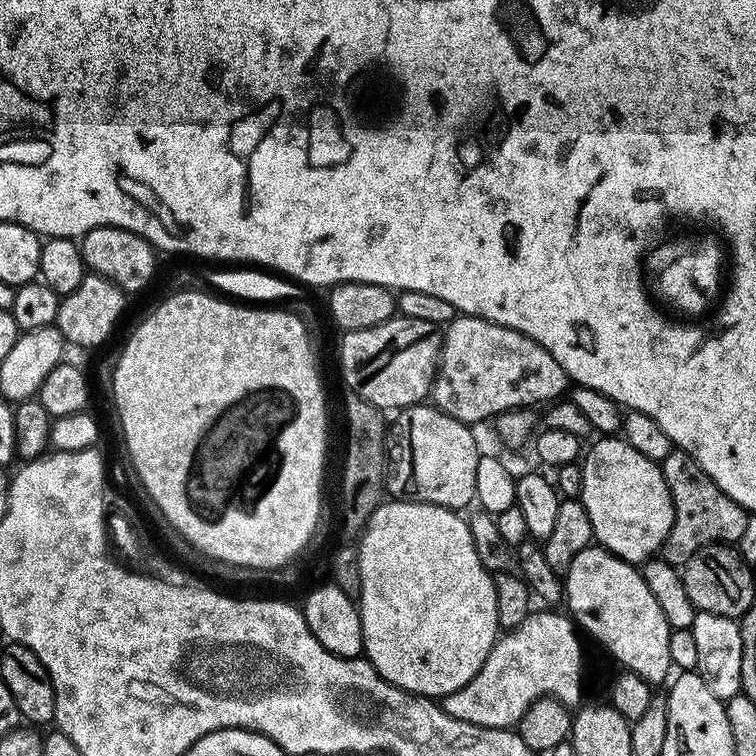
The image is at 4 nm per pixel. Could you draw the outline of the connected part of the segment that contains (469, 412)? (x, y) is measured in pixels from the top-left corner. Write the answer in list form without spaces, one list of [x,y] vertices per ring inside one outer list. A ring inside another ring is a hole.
[[[460,314],[457,315],[455,319],[449,321],[442,333],[443,344],[440,350],[439,369],[435,376],[435,380],[432,383],[430,400],[435,407],[442,409],[443,412],[450,414],[454,418],[458,418],[463,424],[476,426],[476,423],[478,423],[479,420],[489,419],[488,421],[491,421],[493,418],[499,416],[501,412],[508,412],[512,409],[531,409],[535,406],[534,404],[544,406],[549,402],[555,402],[561,399],[561,397],[569,391],[570,381],[568,375],[562,370],[562,366],[558,366],[558,362],[554,362],[554,354],[550,354],[541,346],[541,344],[534,342],[530,338],[526,338],[526,334],[522,334],[518,330],[507,328],[506,326],[498,326],[494,322],[483,320],[480,316],[466,316]]]

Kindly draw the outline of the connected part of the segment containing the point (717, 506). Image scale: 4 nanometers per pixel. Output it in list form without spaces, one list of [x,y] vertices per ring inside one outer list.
[[[673,447],[659,466],[674,502],[674,526],[670,526],[668,540],[663,546],[667,559],[677,566],[684,566],[696,552],[712,544],[739,545],[750,513],[734,502],[734,498],[722,494],[693,456]]]

